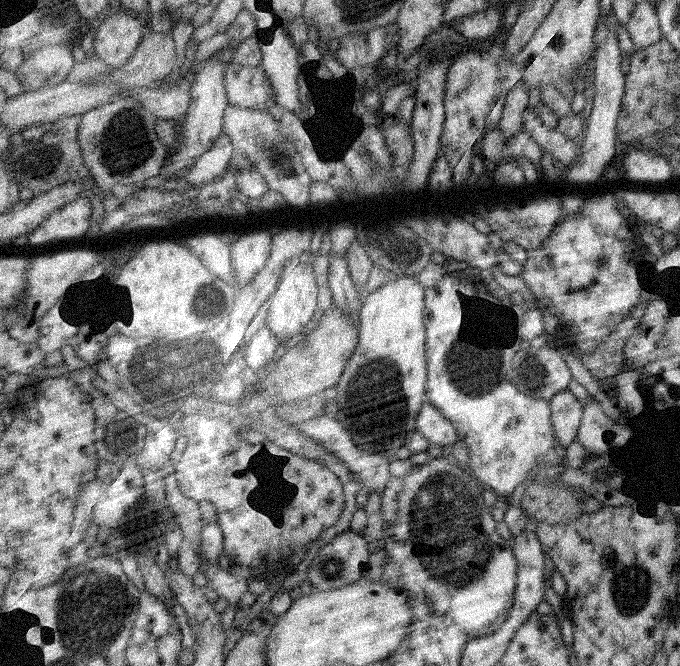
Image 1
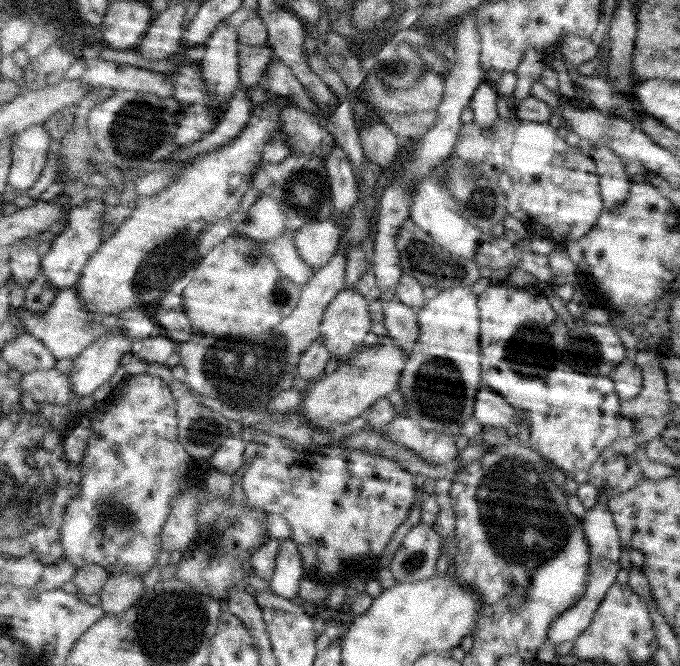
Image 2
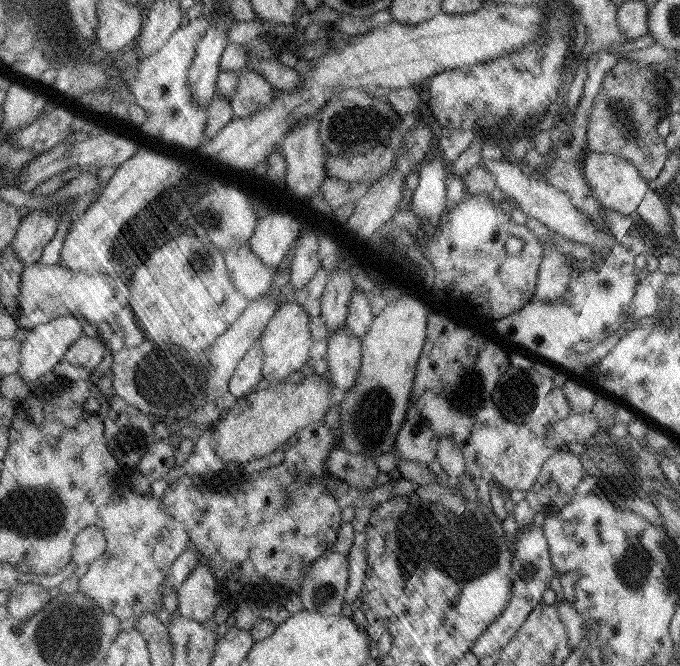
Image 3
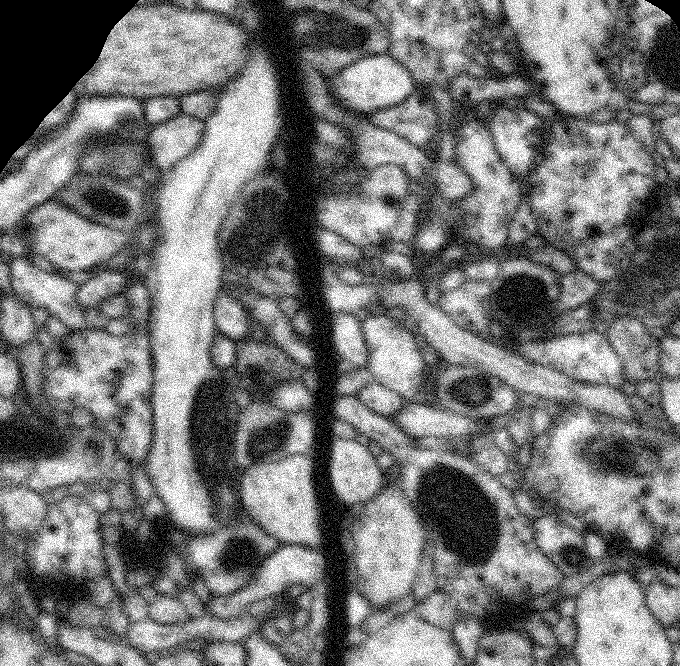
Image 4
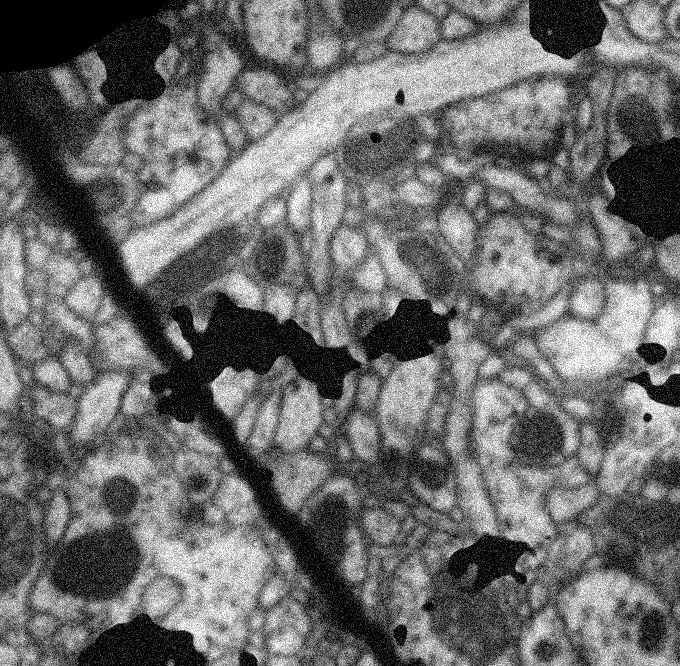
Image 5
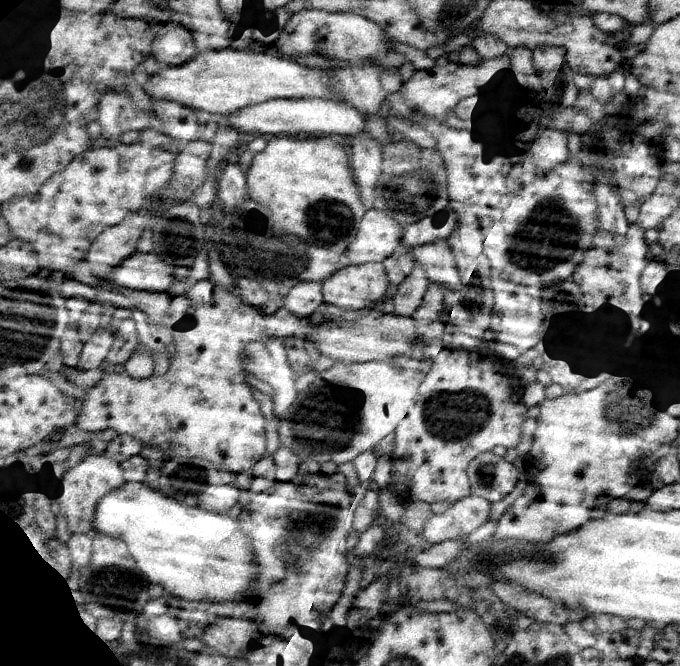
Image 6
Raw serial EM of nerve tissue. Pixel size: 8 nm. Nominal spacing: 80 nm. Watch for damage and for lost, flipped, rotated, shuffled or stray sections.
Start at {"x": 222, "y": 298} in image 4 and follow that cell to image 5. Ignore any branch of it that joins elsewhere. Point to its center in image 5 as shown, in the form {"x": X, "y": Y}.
{"x": 301, "y": 201}

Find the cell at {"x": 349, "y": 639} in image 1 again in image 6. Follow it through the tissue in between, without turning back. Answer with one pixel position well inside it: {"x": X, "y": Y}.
{"x": 201, "y": 557}

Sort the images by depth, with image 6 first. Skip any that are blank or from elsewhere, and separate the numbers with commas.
6, 1, 2, 3, 5, 4

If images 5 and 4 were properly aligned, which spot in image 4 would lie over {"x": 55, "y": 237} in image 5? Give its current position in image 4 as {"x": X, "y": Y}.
{"x": 94, "y": 598}

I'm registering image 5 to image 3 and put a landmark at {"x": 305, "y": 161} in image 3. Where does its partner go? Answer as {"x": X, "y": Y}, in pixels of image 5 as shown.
{"x": 326, "y": 184}

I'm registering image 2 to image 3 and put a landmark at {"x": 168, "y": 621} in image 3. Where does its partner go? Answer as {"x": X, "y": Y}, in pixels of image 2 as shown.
{"x": 263, "y": 601}

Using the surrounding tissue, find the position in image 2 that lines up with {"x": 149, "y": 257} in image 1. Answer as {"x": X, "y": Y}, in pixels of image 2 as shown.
{"x": 214, "y": 263}

